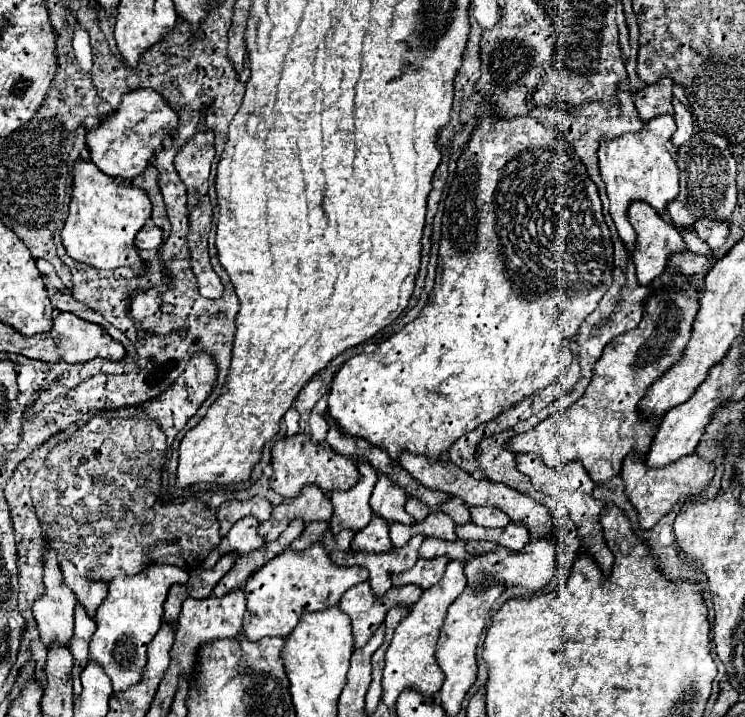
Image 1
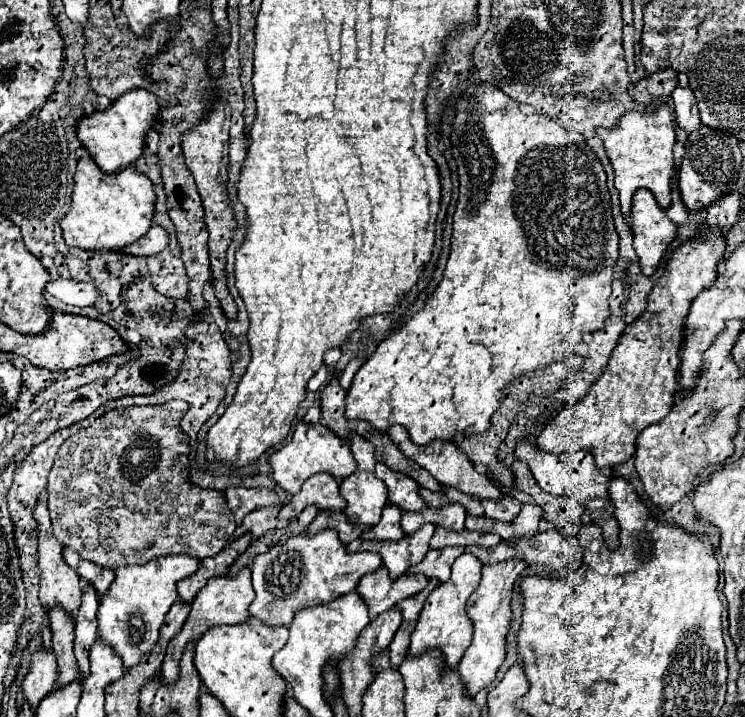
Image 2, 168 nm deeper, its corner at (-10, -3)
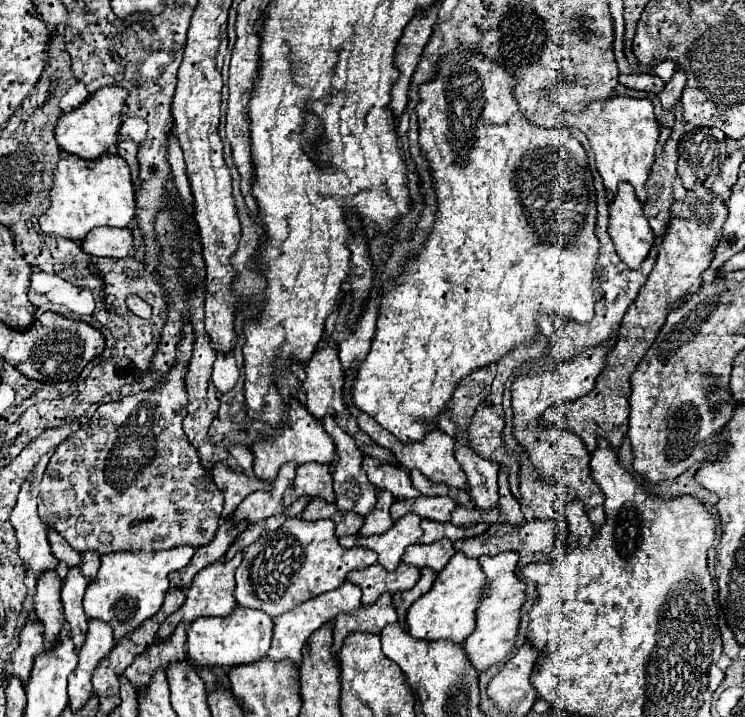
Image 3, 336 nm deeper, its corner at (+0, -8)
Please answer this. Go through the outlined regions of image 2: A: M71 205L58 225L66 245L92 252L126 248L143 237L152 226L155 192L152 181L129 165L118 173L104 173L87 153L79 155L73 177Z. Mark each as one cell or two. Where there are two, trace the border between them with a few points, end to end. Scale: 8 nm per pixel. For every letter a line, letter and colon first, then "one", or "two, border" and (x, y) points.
A: one

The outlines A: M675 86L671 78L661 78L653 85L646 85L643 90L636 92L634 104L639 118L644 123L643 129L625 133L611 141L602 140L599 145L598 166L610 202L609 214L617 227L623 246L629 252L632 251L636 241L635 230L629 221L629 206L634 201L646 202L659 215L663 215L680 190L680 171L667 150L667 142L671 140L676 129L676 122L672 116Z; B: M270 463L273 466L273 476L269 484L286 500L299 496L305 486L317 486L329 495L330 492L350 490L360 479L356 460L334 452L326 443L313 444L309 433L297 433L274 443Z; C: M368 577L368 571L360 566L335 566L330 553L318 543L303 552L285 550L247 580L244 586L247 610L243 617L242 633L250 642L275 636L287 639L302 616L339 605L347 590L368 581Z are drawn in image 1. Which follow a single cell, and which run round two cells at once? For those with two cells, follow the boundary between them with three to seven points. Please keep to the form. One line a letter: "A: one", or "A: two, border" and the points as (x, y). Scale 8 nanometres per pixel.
A: two, border (671, 115), (669, 113), (662, 113), (644, 124)
B: one
C: one

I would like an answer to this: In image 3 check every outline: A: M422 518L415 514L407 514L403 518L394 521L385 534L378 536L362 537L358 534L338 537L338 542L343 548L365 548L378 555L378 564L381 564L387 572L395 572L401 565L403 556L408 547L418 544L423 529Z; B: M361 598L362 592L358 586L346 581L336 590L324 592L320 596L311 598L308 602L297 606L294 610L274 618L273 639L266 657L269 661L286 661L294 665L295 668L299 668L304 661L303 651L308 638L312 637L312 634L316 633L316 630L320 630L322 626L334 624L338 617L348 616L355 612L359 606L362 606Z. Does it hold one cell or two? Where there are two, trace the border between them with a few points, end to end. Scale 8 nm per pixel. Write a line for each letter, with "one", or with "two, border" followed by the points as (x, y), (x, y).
A: one
B: one

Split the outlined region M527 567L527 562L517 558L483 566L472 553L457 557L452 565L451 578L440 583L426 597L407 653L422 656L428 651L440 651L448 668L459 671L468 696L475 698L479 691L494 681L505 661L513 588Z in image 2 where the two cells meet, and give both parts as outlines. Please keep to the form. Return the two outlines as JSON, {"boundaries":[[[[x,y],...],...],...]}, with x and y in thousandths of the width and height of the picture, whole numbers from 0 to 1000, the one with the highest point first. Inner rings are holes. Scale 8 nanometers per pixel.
{"boundaries":[[[[626,770],[613,777],[607,788],[605,806],[597,813],[591,813],[572,833],[560,872],[550,888],[546,909],[550,915],[566,915],[574,908],[591,908],[603,933],[616,927],[626,904],[632,900],[635,884],[635,872],[632,862],[627,859],[626,842],[632,827],[643,819],[648,791],[634,771]]],[[[694,778],[681,780],[670,785],[650,788],[647,806],[643,819],[632,827],[627,842],[627,859],[632,862],[635,884],[632,900],[612,929],[617,939],[617,948],[623,951],[623,960],[628,971],[638,974],[638,969],[655,958],[663,950],[681,914],[681,880],[686,872],[686,834],[690,830],[691,813],[709,791],[707,784]]]]}

